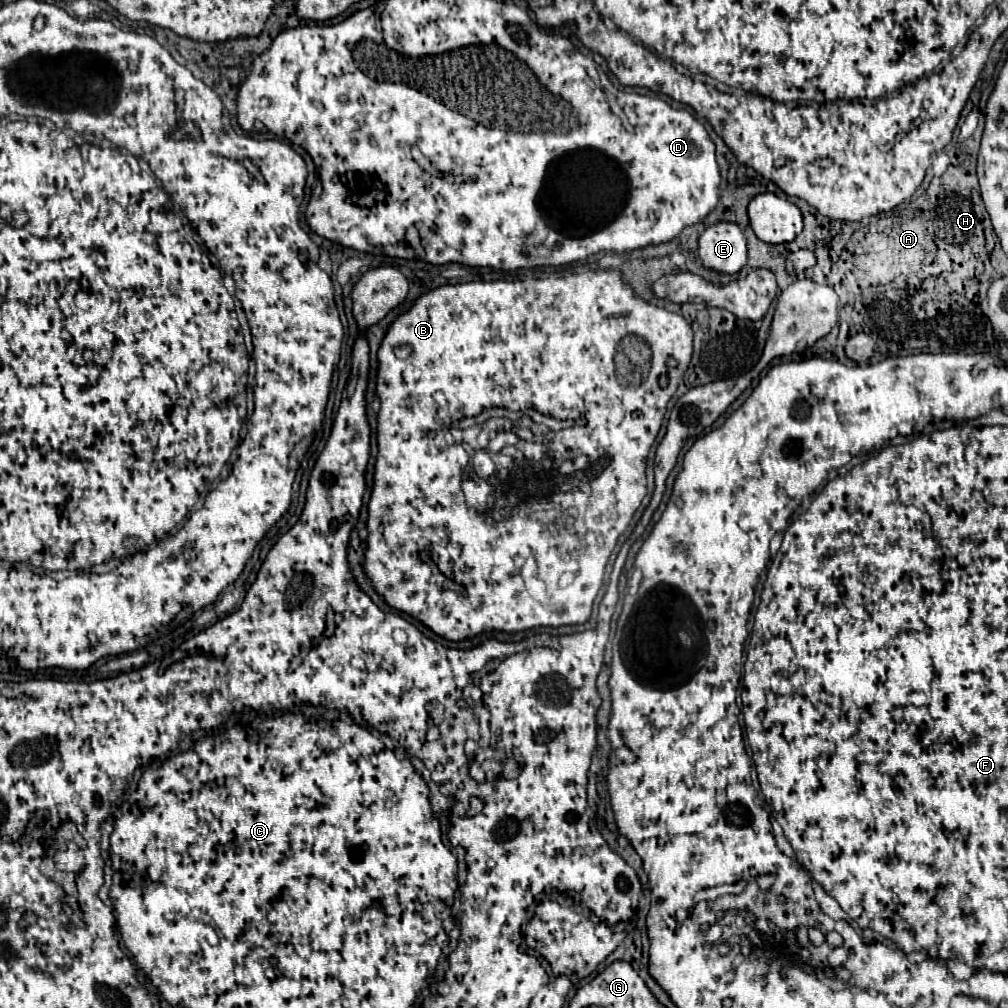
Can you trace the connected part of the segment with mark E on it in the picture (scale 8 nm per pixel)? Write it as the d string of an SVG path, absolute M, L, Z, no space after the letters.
M718 222L702 232L698 256L710 270L736 274L746 266L746 238L738 224Z

